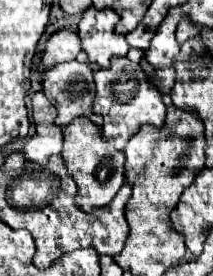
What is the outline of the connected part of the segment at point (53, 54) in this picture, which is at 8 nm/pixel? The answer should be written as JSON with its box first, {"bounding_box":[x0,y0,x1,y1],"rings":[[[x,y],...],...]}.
{"bounding_box":[43,29,81,69],"rings":[[[69,29],[57,31],[47,41],[47,47],[45,47],[45,53],[43,53],[43,65],[49,69],[49,67],[55,67],[57,63],[71,61],[71,59],[77,57],[79,51],[81,51],[81,43],[79,43],[77,33],[69,31]]]}

